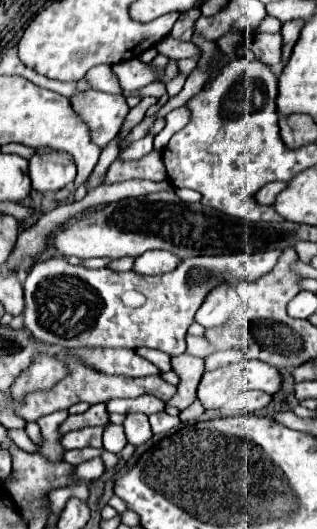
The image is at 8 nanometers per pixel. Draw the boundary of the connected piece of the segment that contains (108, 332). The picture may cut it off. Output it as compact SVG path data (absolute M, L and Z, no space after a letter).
M278 250L266 252L238 252L230 256L196 256L186 258L178 264L176 270L160 276L144 276L130 272L114 272L110 268L90 270L84 266L72 266L66 258L48 258L38 260L24 282L24 328L40 342L56 344L62 348L156 348L168 356L178 356L186 352L186 330L194 322L194 314L200 308L204 296L226 280L256 280L262 274L270 272L278 260Z

